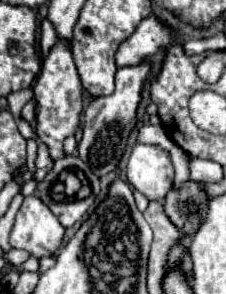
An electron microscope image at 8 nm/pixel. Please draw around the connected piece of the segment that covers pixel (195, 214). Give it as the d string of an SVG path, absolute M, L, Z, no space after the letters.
M191 181L181 189L171 189L165 197L167 217L183 231L193 235L207 213L207 193L201 189L201 183Z

